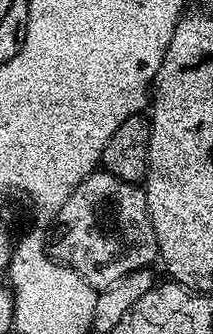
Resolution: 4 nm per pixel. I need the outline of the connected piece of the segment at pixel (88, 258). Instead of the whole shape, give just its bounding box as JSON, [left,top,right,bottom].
[47,172,158,292]

